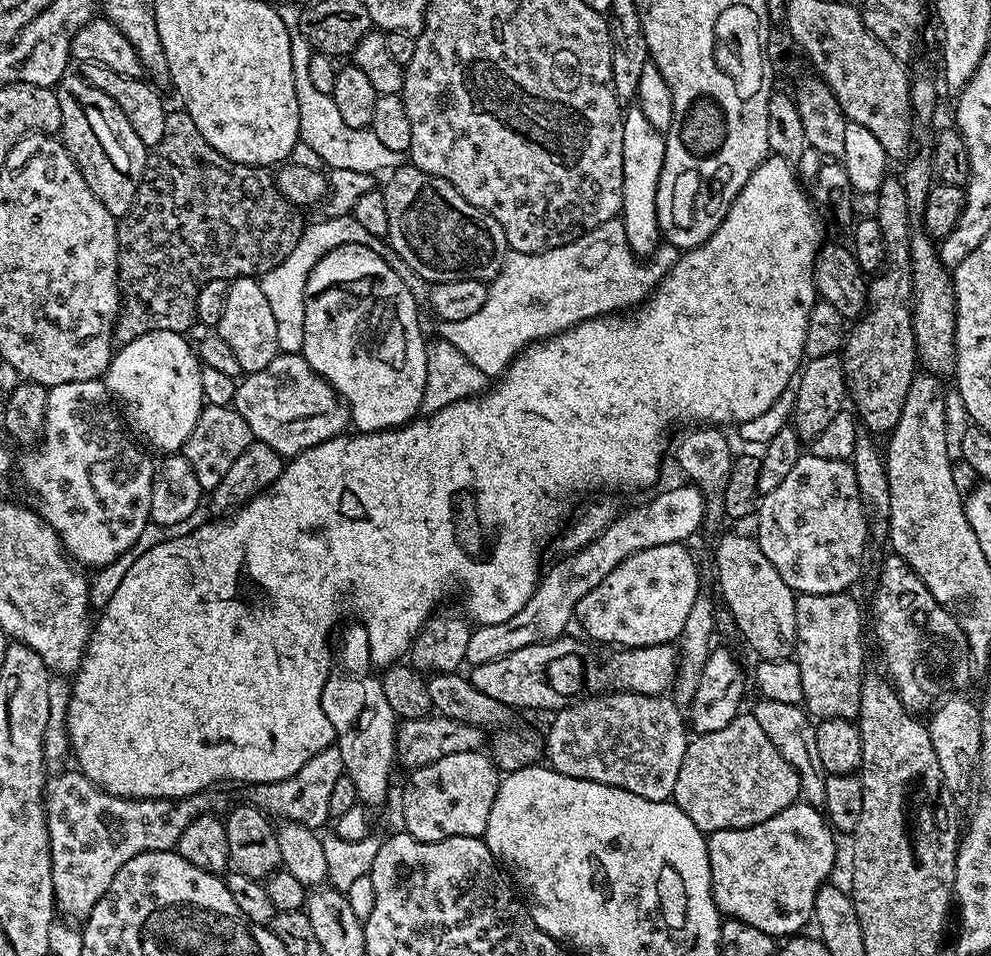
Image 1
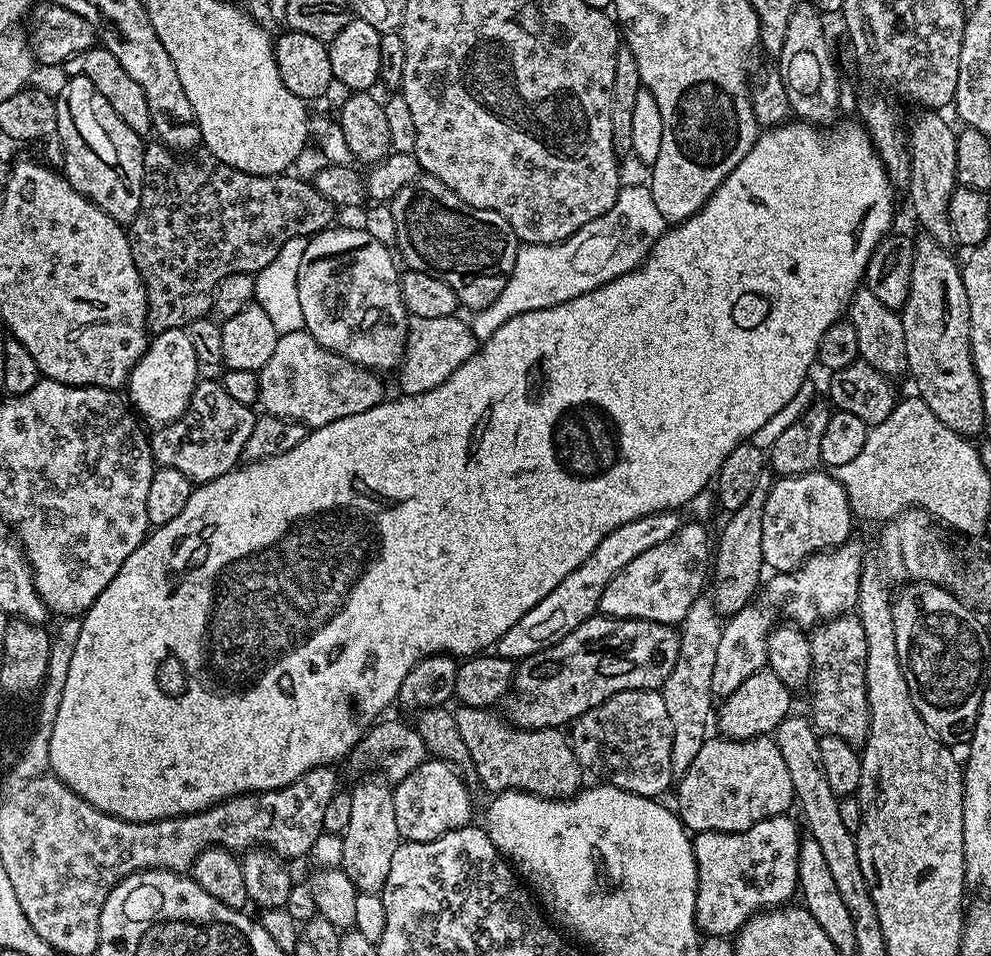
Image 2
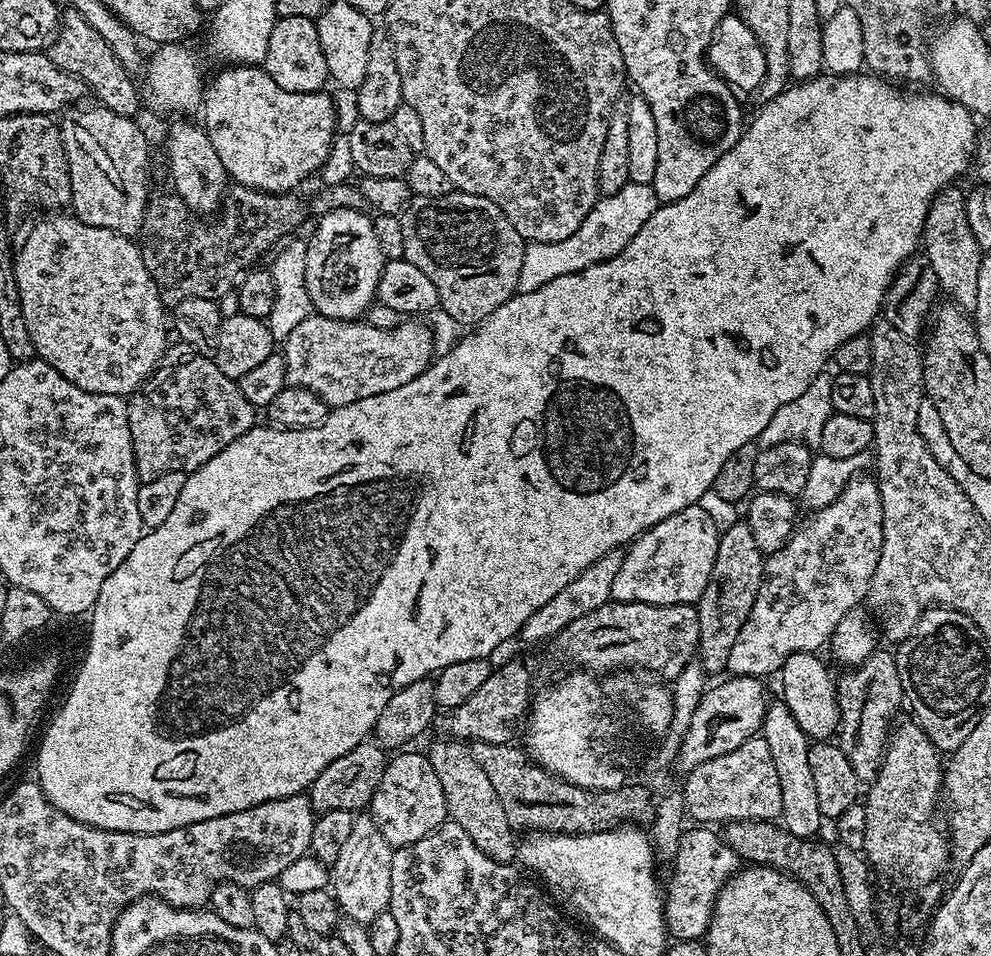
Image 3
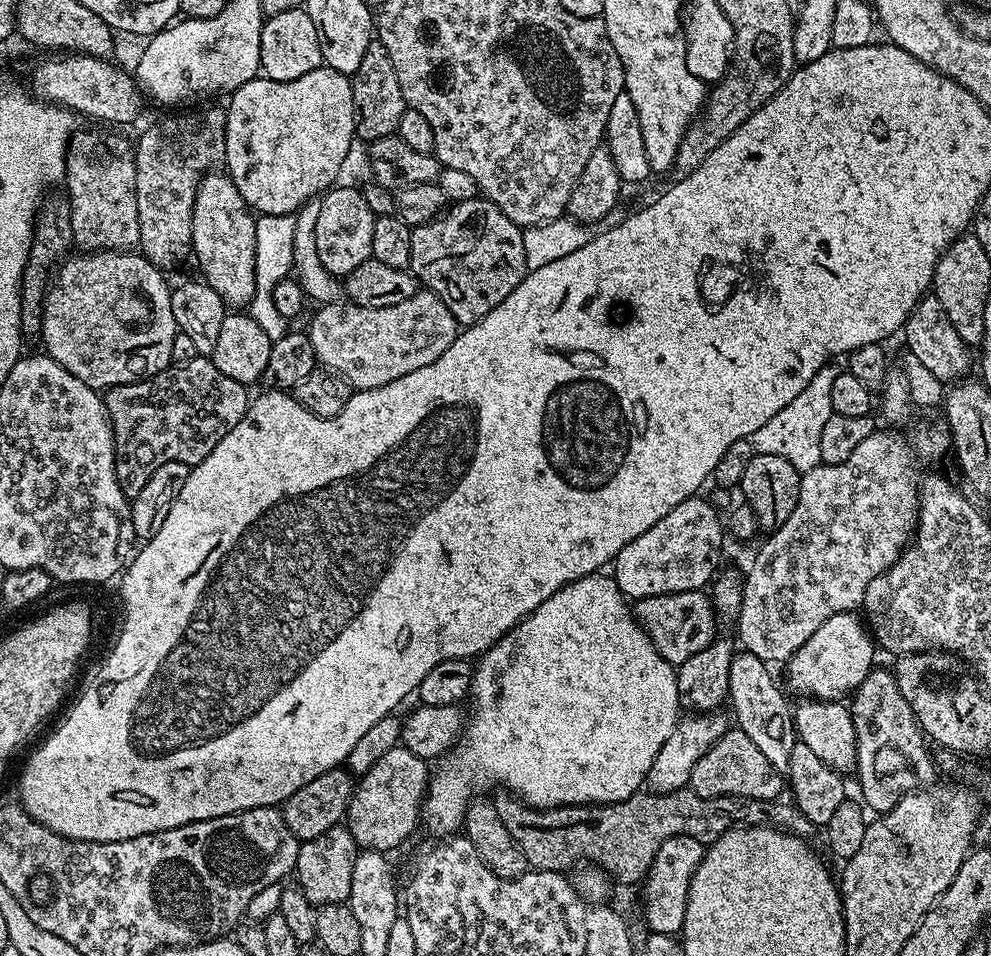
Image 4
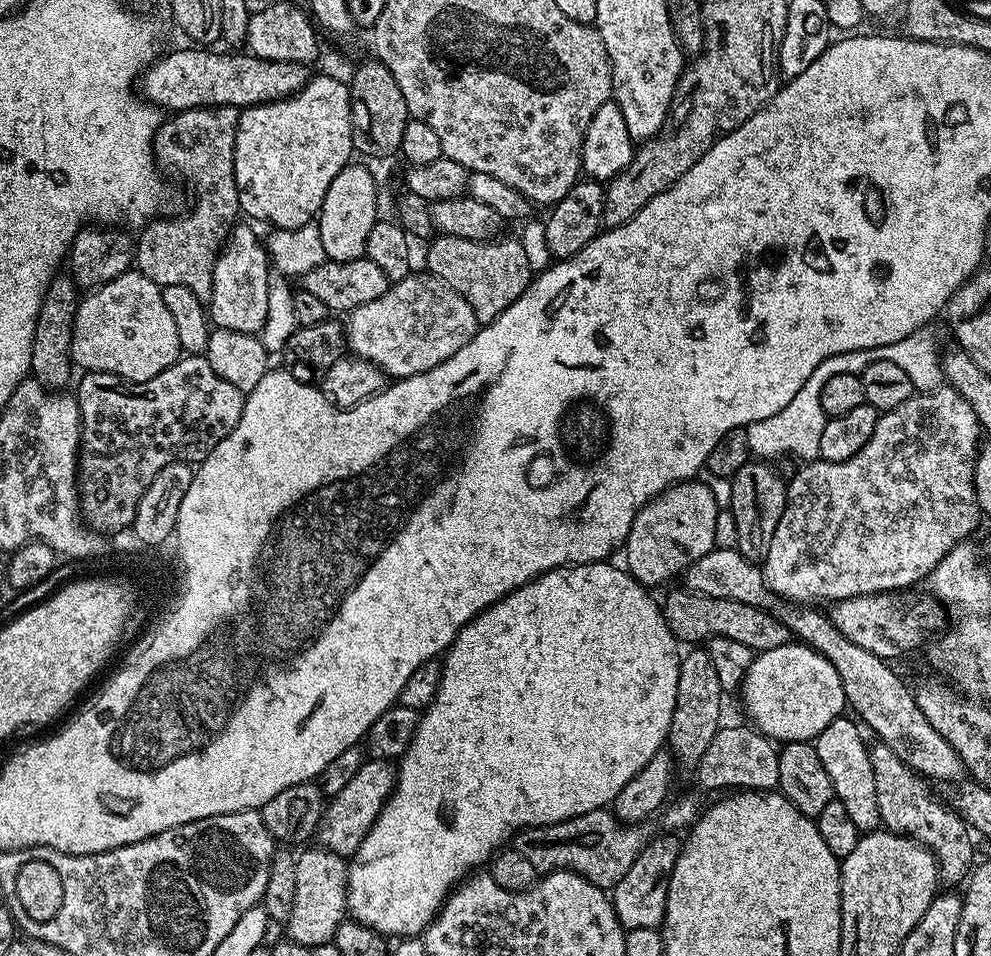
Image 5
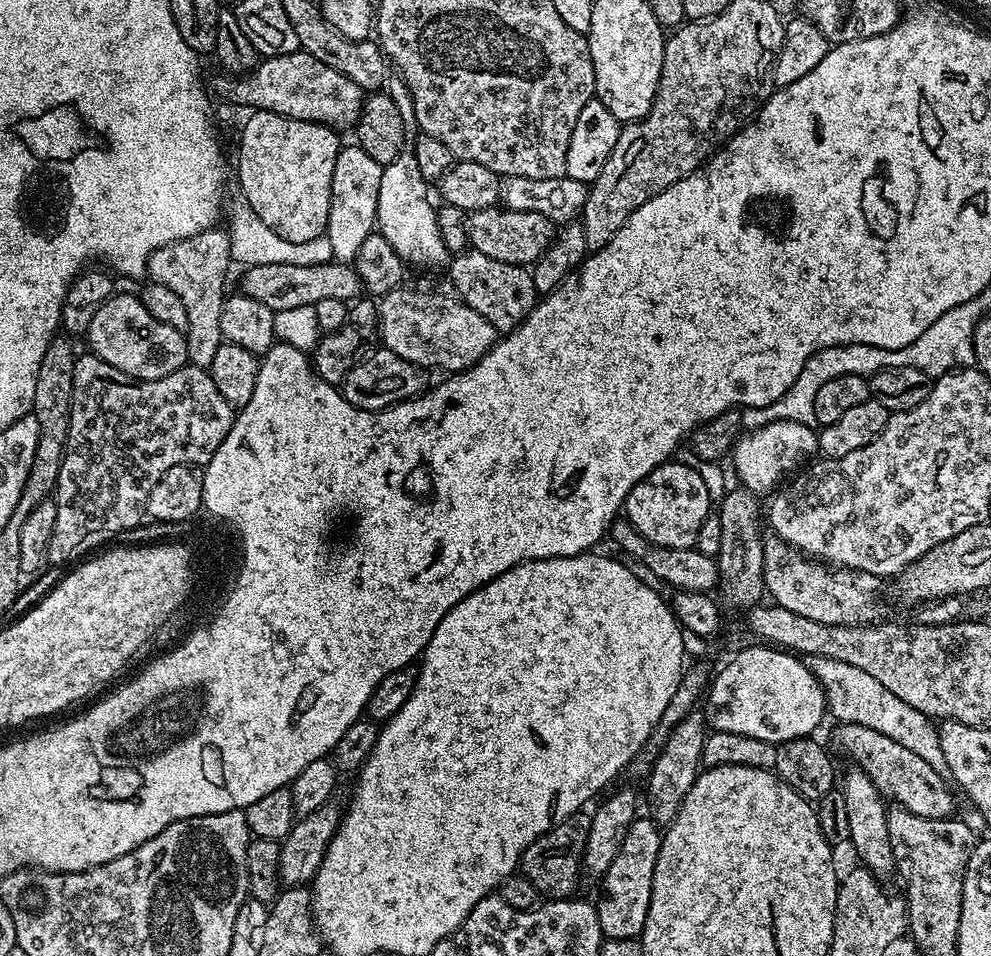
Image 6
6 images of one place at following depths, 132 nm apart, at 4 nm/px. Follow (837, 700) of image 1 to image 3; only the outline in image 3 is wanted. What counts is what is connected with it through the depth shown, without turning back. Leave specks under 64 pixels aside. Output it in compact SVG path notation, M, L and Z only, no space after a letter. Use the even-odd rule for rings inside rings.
M877 650L866 662L855 665L844 677L836 680L836 697L840 711L838 743L842 754L850 758L854 774L862 782L870 782L884 761L884 749L888 747L892 715L905 703L902 678L898 674L896 657L891 651Z

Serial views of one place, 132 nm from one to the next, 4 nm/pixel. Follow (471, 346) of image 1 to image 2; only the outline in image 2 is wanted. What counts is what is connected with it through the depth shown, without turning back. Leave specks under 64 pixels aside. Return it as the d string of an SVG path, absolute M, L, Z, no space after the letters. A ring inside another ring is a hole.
M608 213L599 215L598 218L586 223L581 230L575 232L571 239L556 244L523 243L519 245L515 256L514 270L507 280L506 287L503 288L498 298L490 306L477 309L473 313L474 318L471 317L472 332L475 334L477 341L488 340L498 330L499 326L502 326L503 322L508 322L510 318L517 317L518 314L560 305L562 302L580 297L598 286L628 273L648 256L648 252L656 244L653 240L644 240L644 232L620 232L620 240L604 240L604 220L608 220Z

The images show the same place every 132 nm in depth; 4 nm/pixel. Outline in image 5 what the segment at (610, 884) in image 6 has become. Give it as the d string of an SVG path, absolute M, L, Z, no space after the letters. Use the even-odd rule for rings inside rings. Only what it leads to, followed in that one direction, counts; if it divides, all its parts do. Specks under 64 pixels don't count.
M664 835L668 836L660 836L657 840L649 839L645 843L634 866L630 866L630 870L626 870L626 878L622 878L622 882L618 882L615 888L611 889L610 899L616 911L616 917L619 918L620 925L626 930L634 928L659 929L663 925L670 878L682 847L681 837L676 837L679 835Z

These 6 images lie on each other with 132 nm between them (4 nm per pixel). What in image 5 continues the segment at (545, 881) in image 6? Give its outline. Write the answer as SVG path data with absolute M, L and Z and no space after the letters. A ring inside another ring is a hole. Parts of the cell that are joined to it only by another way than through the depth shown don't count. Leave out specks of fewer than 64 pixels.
M599 808L557 824L524 828L514 837L514 849L536 868L537 873L573 872L594 886L611 890L626 878L626 870L634 866L644 848L646 835L643 830L639 824L627 825L620 821L615 811Z

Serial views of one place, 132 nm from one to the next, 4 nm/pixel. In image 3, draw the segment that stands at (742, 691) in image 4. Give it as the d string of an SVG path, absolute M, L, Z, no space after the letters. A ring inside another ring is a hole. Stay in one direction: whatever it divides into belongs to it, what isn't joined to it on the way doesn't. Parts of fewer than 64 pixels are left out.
M782 702L769 703L764 715L762 735L770 746L770 758L774 758L774 770L778 770L778 782L782 786L782 827L803 840L819 837L820 827L826 824L822 810L818 810L818 793L814 786L814 774L808 761L810 738L794 722L794 714Z

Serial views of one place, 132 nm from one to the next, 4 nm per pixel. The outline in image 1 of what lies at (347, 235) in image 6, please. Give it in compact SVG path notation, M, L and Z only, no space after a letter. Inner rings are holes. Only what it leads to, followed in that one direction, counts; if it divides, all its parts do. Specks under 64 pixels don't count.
M343 244L334 250L330 250L330 254L322 257L314 266L314 270L310 270L310 278L306 278L306 290L304 291L306 334L304 335L302 354L309 366L348 405L350 424L356 432L381 432L387 428L401 428L408 421L417 419L420 412L422 394L426 386L426 358L428 357L428 350L426 339L424 340L424 332L420 329L420 312L416 309L419 308L418 302L414 298L414 294L410 294L406 282L402 282L402 278L398 278L398 274L394 274L394 270L388 265L387 259L383 255L379 256L374 249L375 247L367 244Z

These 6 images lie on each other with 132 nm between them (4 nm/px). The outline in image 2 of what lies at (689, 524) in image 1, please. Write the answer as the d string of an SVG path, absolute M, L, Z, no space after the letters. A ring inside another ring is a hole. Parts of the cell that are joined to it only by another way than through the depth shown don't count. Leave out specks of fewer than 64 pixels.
M676 510L646 514L606 534L606 538L598 542L594 554L590 554L590 558L586 558L586 562L582 562L582 566L578 566L574 574L566 574L566 578L562 578L562 582L558 582L558 586L554 586L554 590L550 590L550 594L546 594L546 598L542 598L542 602L534 606L534 610L526 610L526 614L522 614L522 618L518 618L518 622L514 622L514 626L510 626L510 630L500 636L499 642L494 645L495 655L513 662L525 660L527 656L554 646L559 640L566 638L568 632L597 615L602 590L606 590L608 583L623 568L630 566L630 562L634 562L638 554L646 554L646 550L658 546L658 542L666 542L666 538L674 535L682 523L680 515Z

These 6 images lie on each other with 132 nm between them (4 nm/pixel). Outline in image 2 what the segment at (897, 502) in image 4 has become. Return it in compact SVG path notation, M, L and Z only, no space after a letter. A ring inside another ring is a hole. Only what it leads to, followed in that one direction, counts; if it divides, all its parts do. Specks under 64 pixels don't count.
M849 542L829 548L826 552L816 552L793 572L769 575L758 599L723 621L714 674L710 677L713 697L723 698L734 694L734 690L738 690L750 674L761 671L767 665L768 636L779 621L776 620L779 616L785 616L788 619L785 621L796 626L815 626L855 609L865 555L865 549L860 549L855 542Z

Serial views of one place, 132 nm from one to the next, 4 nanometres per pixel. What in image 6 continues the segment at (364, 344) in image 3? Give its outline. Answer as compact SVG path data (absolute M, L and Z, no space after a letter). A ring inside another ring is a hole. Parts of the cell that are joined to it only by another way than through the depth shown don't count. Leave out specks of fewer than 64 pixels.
M420 274L417 280L412 278L405 279L404 283L398 285L394 290L383 293L379 297L378 307L376 310L376 323L378 325L378 340L383 347L391 350L398 358L402 358L406 362L416 365L421 370L429 370L428 368L441 368L444 374L451 374L453 372L460 372L464 368L469 368L471 364L477 364L481 358L489 350L496 345L498 339L498 333L496 328L490 322L486 322L486 318L482 318L482 314L478 314L478 310L474 310L463 300L458 293L456 293L456 287L451 284L447 279L441 278L441 280L435 280L432 274Z

